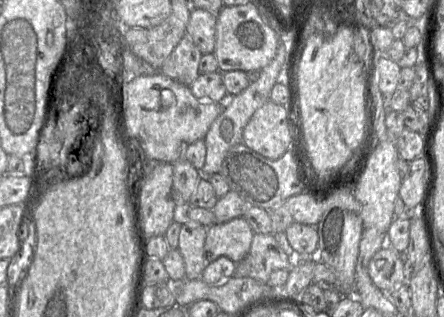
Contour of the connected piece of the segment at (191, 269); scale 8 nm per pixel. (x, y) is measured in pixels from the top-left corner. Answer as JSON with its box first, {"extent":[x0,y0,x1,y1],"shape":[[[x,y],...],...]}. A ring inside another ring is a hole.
{"extent":[177,221,207,280],"shape":[[[189,221],[181,225],[177,249],[184,260],[187,280],[201,278],[201,273],[206,266],[204,255],[206,234],[207,227],[198,222]]]}

